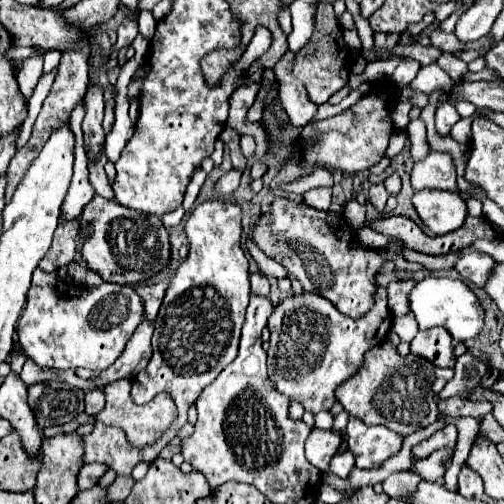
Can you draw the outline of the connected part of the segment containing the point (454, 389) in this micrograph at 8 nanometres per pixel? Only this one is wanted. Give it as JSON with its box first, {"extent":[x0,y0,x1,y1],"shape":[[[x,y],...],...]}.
{"extent":[439,352,489,400],"shape":[[[465,352],[463,356],[457,358],[457,364],[453,370],[455,370],[455,378],[447,382],[447,386],[439,392],[441,400],[451,396],[467,396],[469,388],[477,386],[481,378],[487,374],[489,366],[483,364],[481,360],[475,360],[475,356],[471,356],[469,352]]]}

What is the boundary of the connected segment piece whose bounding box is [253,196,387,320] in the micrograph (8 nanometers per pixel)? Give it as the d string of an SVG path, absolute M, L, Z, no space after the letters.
M277 196L271 210L259 216L253 228L253 242L267 256L283 264L287 272L301 282L305 292L323 296L345 316L357 320L375 304L375 276L387 258L377 250L359 246L357 230L353 230L341 214L315 210L305 202Z

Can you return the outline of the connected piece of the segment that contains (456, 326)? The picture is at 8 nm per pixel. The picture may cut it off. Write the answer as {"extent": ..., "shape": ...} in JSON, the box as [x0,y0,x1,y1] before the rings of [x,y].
{"extent":[409,278,485,342],"shape":[[[425,278],[425,280],[417,282],[413,292],[409,294],[409,302],[411,302],[411,314],[415,316],[421,330],[427,330],[433,326],[443,326],[445,330],[451,332],[455,342],[465,342],[465,340],[475,338],[485,326],[485,310],[481,306],[479,298],[461,280]]]}

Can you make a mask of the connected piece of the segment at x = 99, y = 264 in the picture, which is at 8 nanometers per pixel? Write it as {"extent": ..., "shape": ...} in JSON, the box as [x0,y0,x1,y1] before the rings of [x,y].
{"extent":[77,196,169,284],"shape":[[[95,196],[81,212],[79,224],[89,226],[91,234],[77,234],[81,248],[79,254],[87,262],[87,266],[103,276],[105,282],[119,284],[137,284],[149,280],[159,270],[165,268],[169,260],[169,234],[157,216],[147,216],[121,204],[113,204],[115,200],[105,200]]]}

